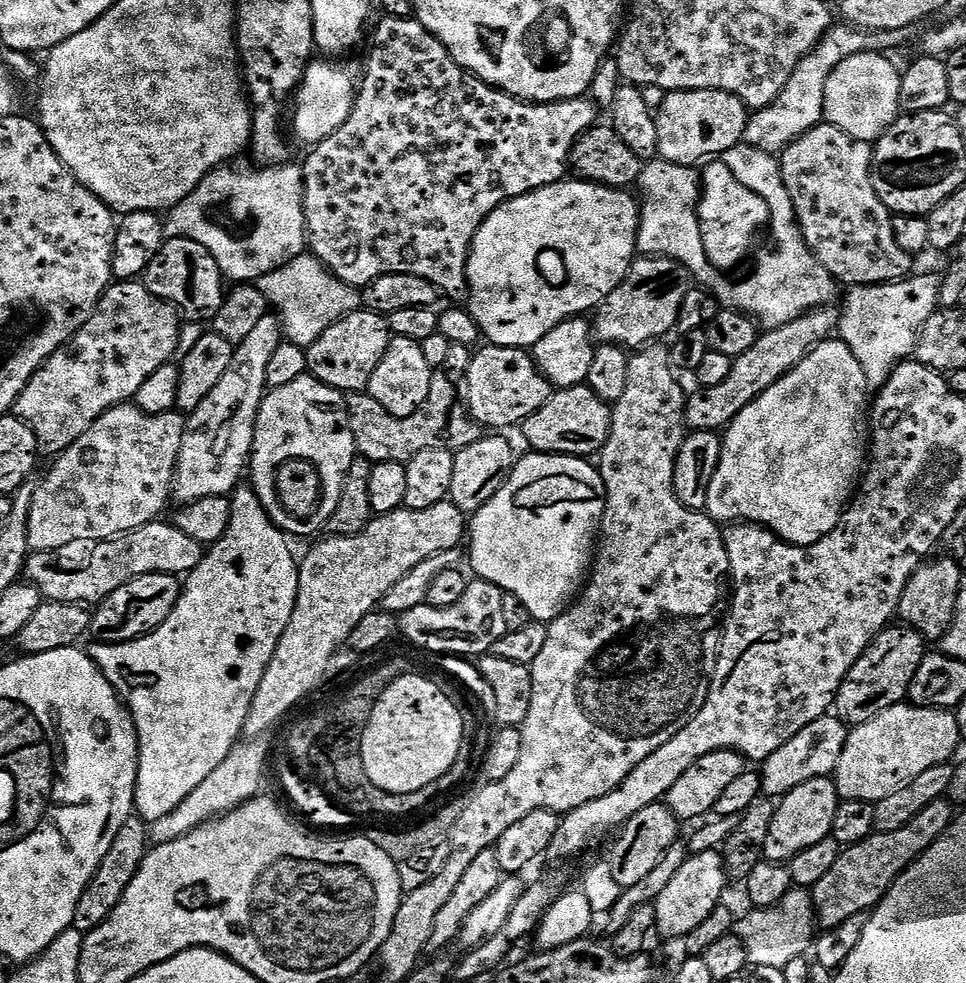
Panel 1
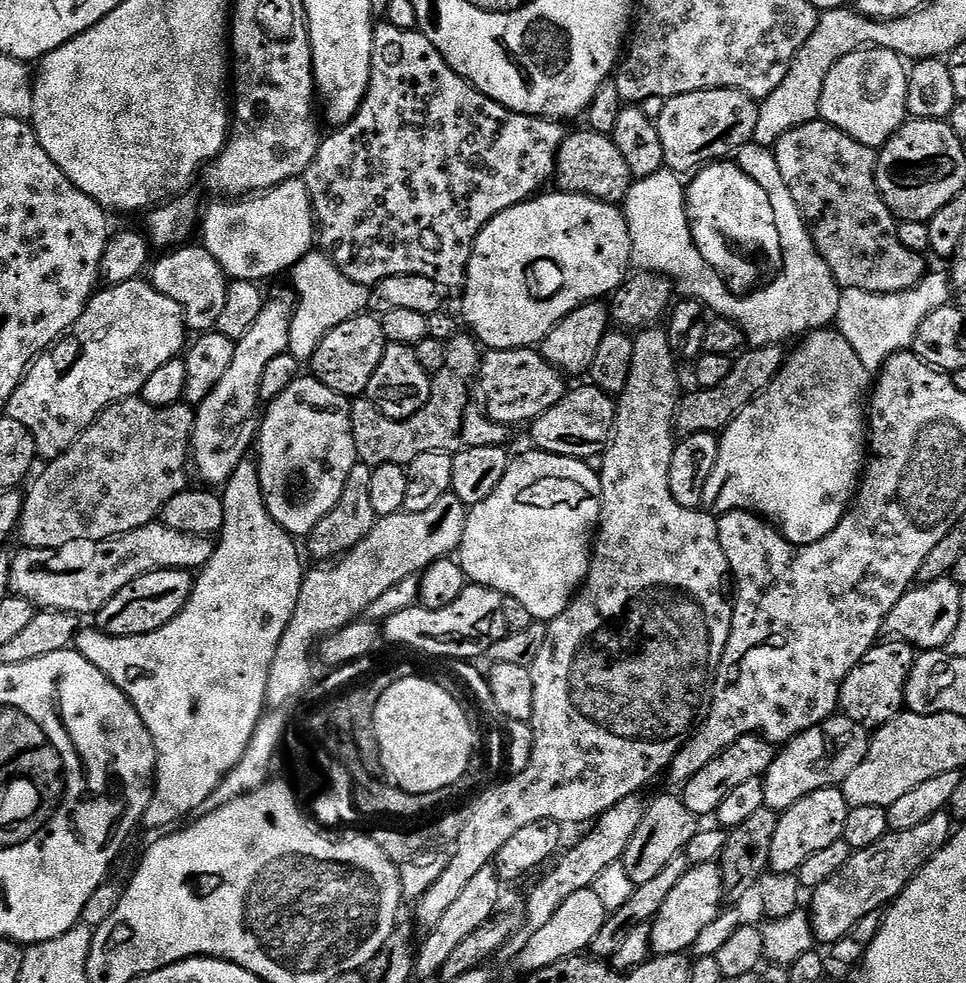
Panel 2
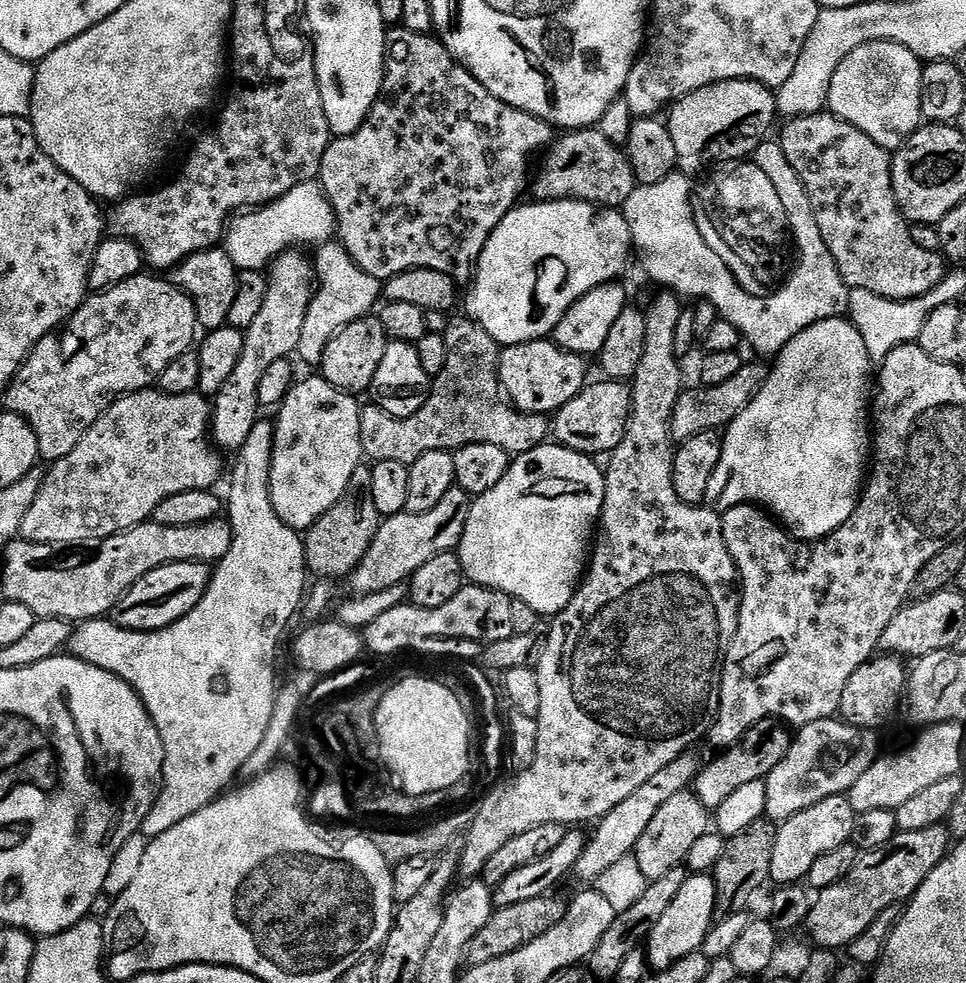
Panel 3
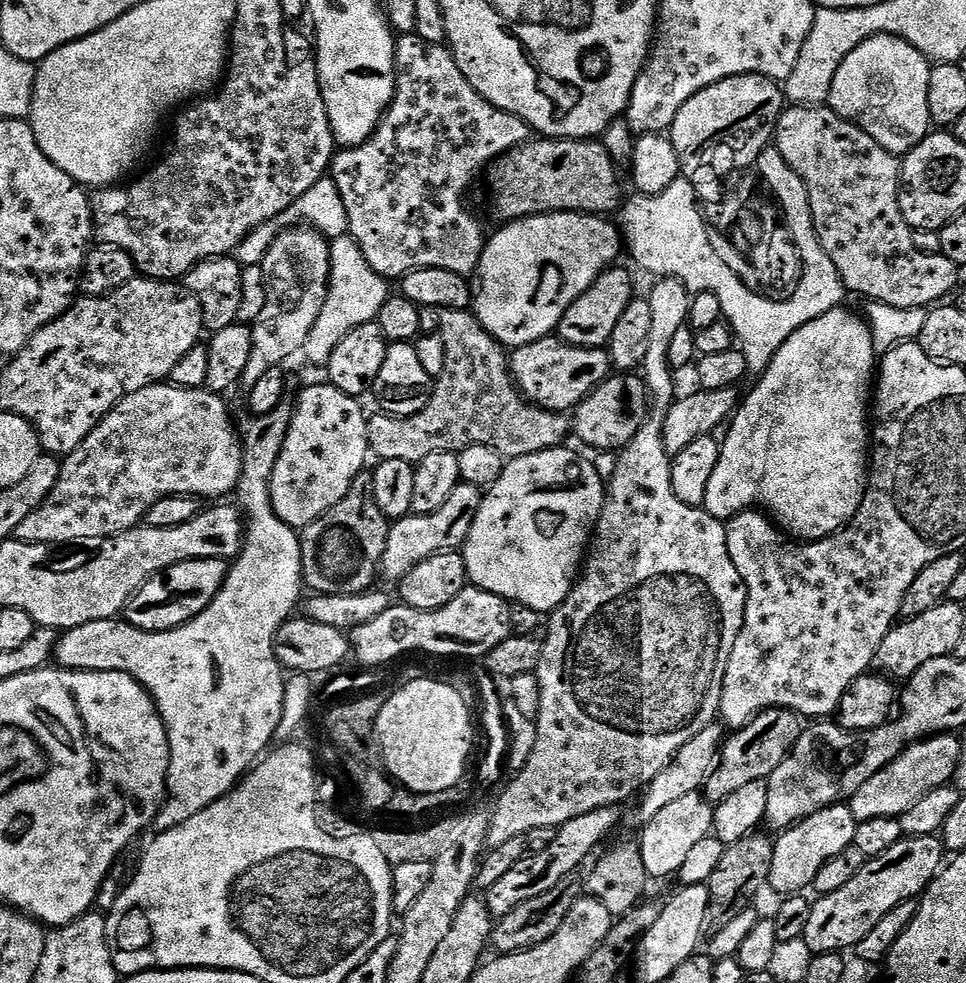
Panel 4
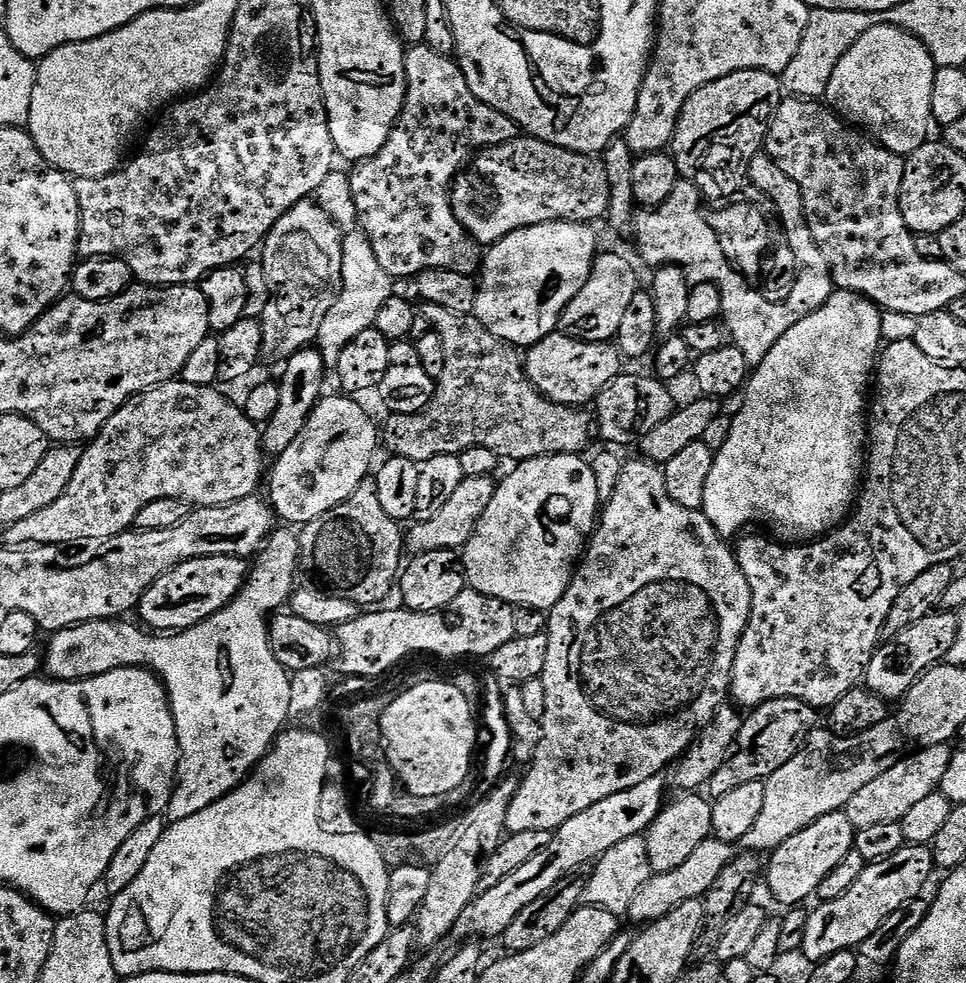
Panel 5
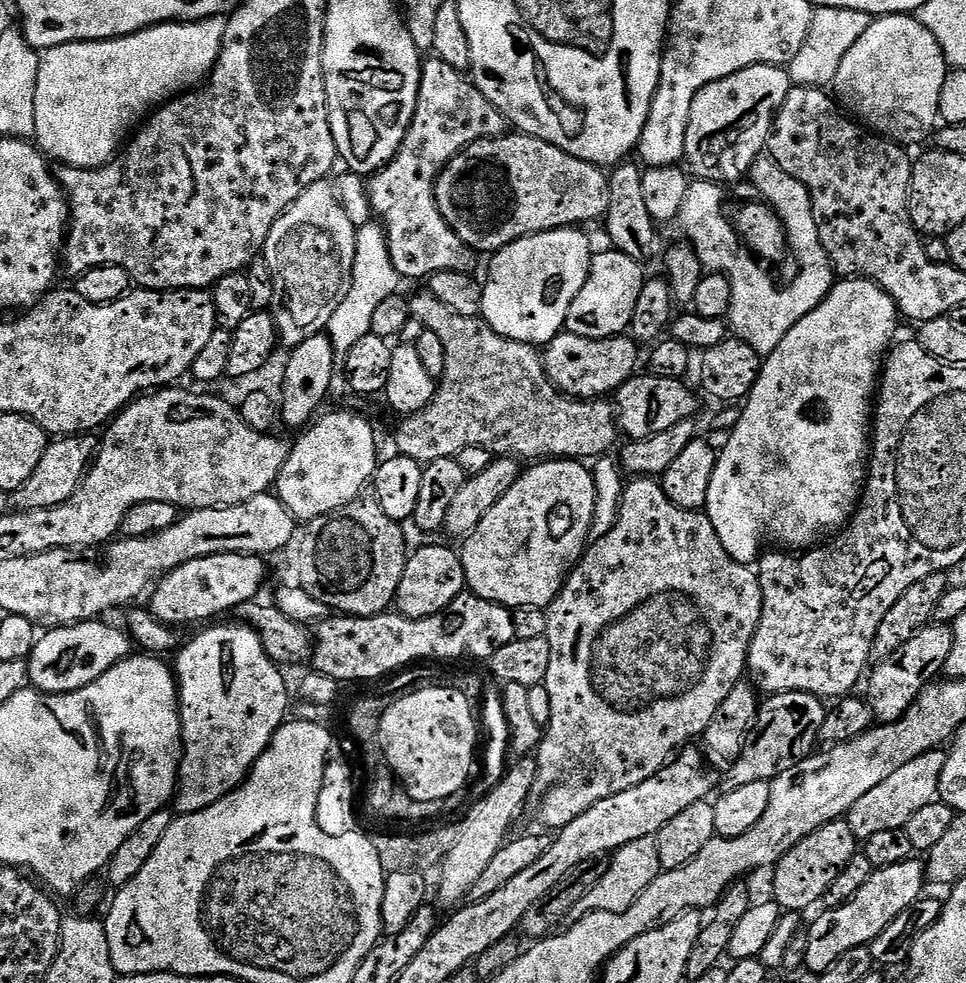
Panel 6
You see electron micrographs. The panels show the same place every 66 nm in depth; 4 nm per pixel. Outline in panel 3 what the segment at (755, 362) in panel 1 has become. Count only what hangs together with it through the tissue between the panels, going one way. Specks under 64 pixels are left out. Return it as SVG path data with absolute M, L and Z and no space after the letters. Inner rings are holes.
M764 362L756 363L760 364L741 363L740 372L734 374L734 378L722 382L722 386L710 386L709 388L695 386L696 388L690 389L689 392L688 389L681 391L672 415L673 441L683 442L694 438L694 434L727 429L732 420L738 418L742 410L746 410L754 394L758 394L758 390L766 382L769 365Z

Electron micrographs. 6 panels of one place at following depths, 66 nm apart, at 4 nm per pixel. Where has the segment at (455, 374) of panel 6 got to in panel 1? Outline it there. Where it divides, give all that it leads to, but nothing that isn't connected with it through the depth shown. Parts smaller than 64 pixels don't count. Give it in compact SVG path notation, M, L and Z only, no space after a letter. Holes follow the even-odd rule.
M453 344L450 358L446 358L443 370L433 371L430 382L430 398L414 414L406 418L398 418L386 410L374 398L367 394L352 394L347 397L350 430L354 430L356 451L375 463L398 462L404 464L414 454L422 450L447 448L459 450L482 439L481 425L468 413L461 389L456 388L456 380L448 372L467 373L468 363L473 353L463 344Z

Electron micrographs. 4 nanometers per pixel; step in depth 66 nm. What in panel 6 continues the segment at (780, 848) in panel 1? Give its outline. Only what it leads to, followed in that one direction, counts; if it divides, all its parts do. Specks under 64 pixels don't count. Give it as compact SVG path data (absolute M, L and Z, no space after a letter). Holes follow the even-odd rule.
M841 818L823 824L814 834L802 838L798 846L794 846L771 869L771 899L780 904L784 912L807 913L807 908L819 905L824 899L826 890L830 890L834 878L846 870L850 858L858 854L856 835L850 830L847 819Z

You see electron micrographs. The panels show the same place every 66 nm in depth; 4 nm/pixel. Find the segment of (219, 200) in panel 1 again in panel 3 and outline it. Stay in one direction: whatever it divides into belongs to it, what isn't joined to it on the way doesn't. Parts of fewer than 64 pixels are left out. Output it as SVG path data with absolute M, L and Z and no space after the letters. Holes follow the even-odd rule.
M308 181L272 204L233 217L225 231L224 249L237 271L262 272L282 253L304 244L329 243L336 235L336 215L328 196L317 181Z

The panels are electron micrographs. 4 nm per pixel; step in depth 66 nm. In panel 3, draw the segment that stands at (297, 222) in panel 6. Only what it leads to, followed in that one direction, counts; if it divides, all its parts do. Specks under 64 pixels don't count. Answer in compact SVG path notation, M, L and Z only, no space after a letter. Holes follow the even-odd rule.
M300 250L286 251L272 261L271 271L266 276L268 289L262 310L259 311L258 318L254 319L253 325L244 332L242 358L238 362L238 366L234 366L234 374L230 374L230 378L226 378L226 386L222 386L222 390L214 398L214 403L211 405L210 436L215 447L225 453L227 453L226 451L232 452L231 454L239 453L240 448L246 442L246 437L250 434L250 430L254 430L257 419L262 412L258 398L258 384L267 368L274 362L289 359L296 352L298 342L302 338L302 322L306 318L306 310L312 301L314 285L316 284L316 269L313 261L309 257L307 260L302 253L304 252Z

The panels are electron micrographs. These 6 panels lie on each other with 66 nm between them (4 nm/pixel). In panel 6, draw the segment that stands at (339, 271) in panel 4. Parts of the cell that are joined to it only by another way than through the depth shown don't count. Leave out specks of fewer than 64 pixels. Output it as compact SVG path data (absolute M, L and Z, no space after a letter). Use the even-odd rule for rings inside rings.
M376 222L357 227L356 249L352 252L352 281L348 283L348 292L342 298L338 310L334 310L334 318L330 318L326 329L337 354L346 354L361 338L369 336L374 309L385 298L397 295L399 288L396 287L399 284L402 284L402 277L394 270L394 262L390 262L388 240L384 237L383 227Z

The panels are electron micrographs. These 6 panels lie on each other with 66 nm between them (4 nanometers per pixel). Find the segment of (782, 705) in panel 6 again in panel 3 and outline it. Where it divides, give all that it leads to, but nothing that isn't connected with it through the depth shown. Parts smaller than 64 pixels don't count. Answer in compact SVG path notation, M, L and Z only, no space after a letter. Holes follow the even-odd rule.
M763 720L754 725L739 742L721 751L717 760L712 760L699 769L694 783L694 795L698 802L707 810L715 810L734 790L750 782L767 781L774 766L778 766L778 762L786 758L793 739L793 733L783 723L775 720Z

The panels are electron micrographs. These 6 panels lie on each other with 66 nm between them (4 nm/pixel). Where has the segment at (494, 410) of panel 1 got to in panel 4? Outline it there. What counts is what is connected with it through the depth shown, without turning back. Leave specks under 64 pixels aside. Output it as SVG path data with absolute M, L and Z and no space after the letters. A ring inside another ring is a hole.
M556 334L515 349L510 356L510 367L512 379L525 400L551 412L565 414L577 408L613 371L612 359L604 348L567 344Z

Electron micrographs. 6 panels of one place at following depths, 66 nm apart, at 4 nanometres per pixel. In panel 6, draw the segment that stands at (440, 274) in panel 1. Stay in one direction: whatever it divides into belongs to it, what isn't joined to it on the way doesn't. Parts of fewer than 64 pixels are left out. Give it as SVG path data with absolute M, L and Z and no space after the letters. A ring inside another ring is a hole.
M425 59L420 65L420 89L416 109L400 149L386 167L372 173L366 184L371 215L382 225L384 237L388 240L390 262L394 262L394 270L405 281L424 282L439 272L468 272L471 264L478 259L477 253L466 246L466 242L462 242L462 238L458 238L458 234L450 230L446 218L442 218L442 210L438 210L436 201L436 180L441 170L474 142L505 135L510 128L502 113L476 89L465 73L459 72L445 60L431 59Z

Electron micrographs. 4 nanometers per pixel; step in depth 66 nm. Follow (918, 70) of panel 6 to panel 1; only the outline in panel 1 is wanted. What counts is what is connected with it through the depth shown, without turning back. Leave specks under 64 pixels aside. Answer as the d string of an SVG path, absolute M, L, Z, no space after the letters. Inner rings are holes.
M863 52L846 58L835 68L826 81L826 98L824 99L825 121L838 130L850 134L855 140L875 142L891 126L897 116L901 115L900 78L901 69L895 68L882 52Z

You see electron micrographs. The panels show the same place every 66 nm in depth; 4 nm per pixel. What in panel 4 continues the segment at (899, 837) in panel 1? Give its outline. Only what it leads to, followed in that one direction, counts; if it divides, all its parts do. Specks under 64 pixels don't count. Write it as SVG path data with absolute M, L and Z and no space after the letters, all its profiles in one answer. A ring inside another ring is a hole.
M939 835L913 836L882 850L882 854L865 859L862 870L834 894L819 897L811 905L803 940L813 955L841 953L853 949L862 938L874 930L894 906L923 896L929 884L936 879L946 860L944 841Z

